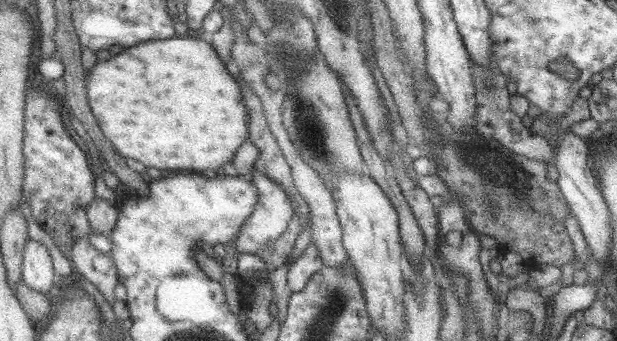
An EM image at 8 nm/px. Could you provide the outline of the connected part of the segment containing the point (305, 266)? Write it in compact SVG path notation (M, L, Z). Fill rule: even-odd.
M311 241L304 252L289 266L287 285L294 294L305 289L309 279L319 270L324 269L324 260L321 257L319 246Z

